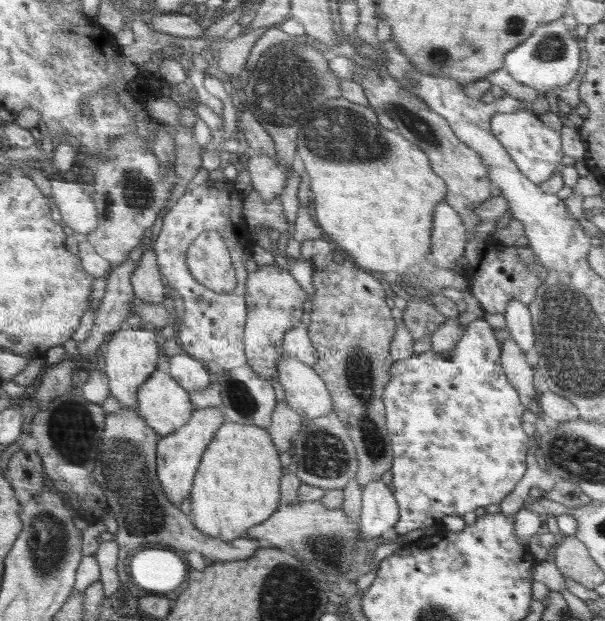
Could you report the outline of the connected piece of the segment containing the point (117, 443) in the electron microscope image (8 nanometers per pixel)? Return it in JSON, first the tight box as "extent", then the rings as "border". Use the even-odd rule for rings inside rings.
{"extent":[94,410,261,588],"border":[[[120,410],[107,414],[106,433],[102,434],[101,452],[98,454],[94,468],[94,478],[97,486],[106,491],[108,506],[113,510],[115,520],[119,526],[116,543],[118,544],[118,562],[116,570],[119,578],[129,588],[129,574],[127,562],[129,554],[135,548],[149,548],[149,546],[171,546],[177,550],[191,550],[201,552],[210,562],[229,562],[247,560],[261,548],[261,543],[251,537],[241,537],[231,542],[221,542],[217,538],[206,536],[194,526],[191,518],[183,511],[179,512],[171,506],[171,500],[163,491],[162,482],[158,478],[158,439],[159,434],[154,431],[146,420],[135,411]]]}

